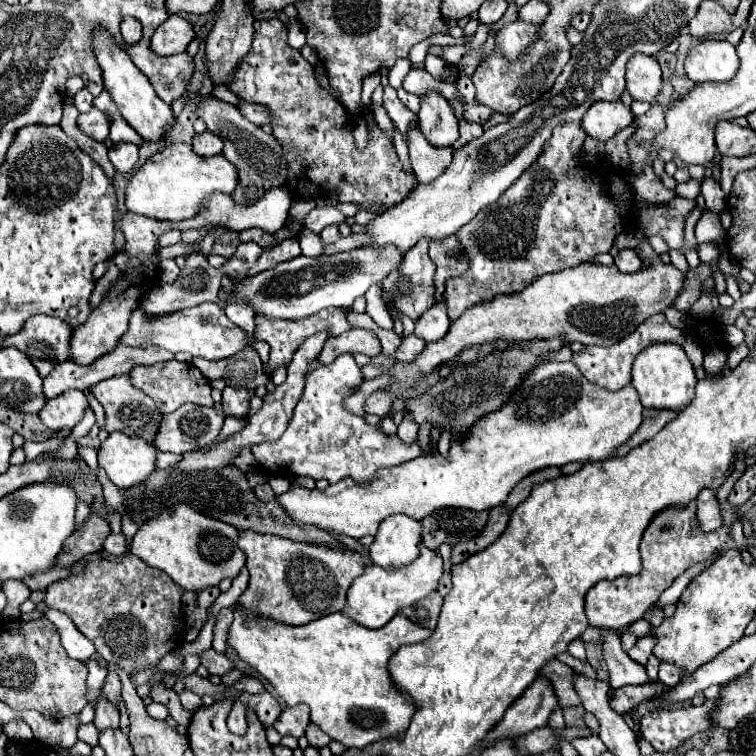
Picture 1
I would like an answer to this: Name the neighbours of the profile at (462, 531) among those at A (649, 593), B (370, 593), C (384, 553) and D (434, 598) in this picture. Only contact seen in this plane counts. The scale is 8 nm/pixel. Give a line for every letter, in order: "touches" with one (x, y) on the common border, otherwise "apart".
A: apart
B: touches (429, 548)
C: touches (420, 532)
D: apart

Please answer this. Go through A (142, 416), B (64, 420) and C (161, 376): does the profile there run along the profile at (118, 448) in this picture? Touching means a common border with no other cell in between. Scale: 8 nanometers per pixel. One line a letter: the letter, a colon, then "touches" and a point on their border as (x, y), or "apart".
A: touches (133, 436)
B: apart
C: apart

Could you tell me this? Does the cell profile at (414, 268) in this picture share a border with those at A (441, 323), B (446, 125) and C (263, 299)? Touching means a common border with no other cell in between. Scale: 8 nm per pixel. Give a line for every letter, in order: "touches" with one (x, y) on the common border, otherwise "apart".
A: touches (426, 309)
B: apart
C: touches (393, 271)

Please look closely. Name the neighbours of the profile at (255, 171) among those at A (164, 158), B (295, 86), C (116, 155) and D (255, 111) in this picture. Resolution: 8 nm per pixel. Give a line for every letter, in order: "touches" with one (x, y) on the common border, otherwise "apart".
A: touches (236, 169)
B: touches (283, 156)
C: apart
D: touches (247, 117)

